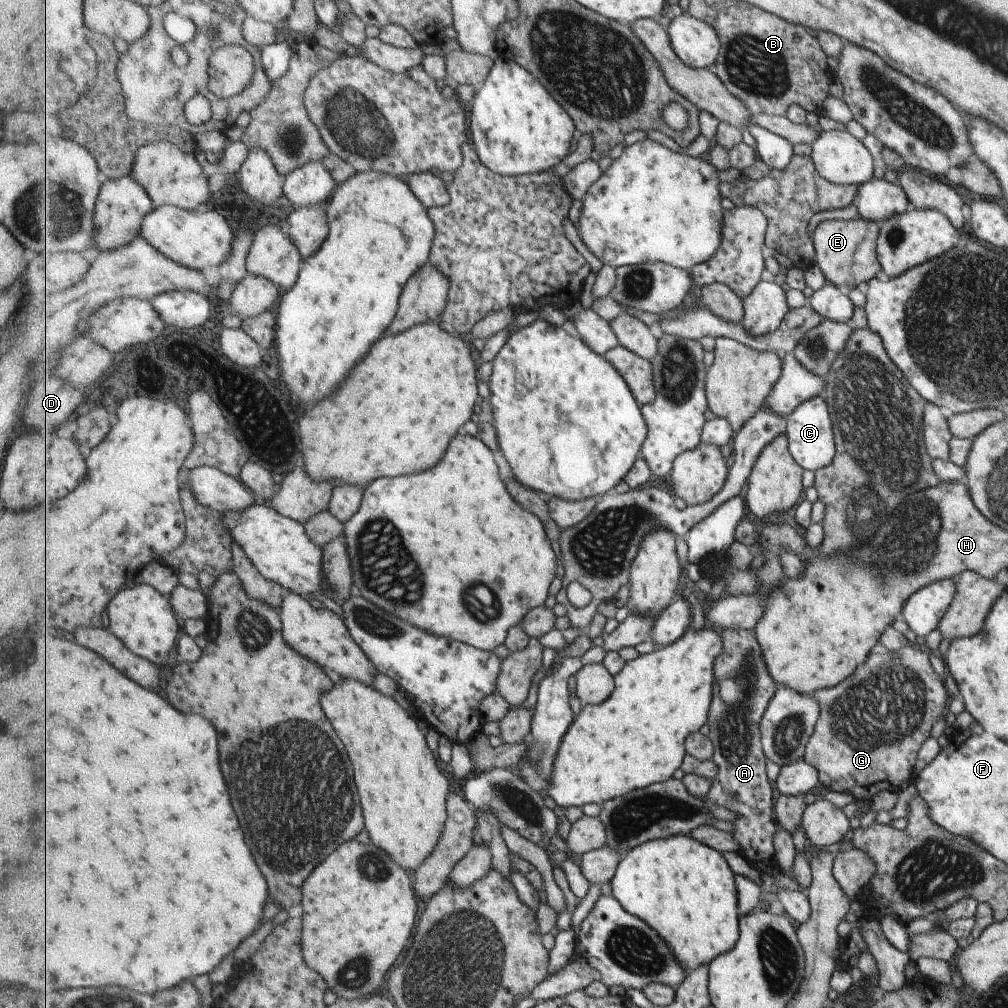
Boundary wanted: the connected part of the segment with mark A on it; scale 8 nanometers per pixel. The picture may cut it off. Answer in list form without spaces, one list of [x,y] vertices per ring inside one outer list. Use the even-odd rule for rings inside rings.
[[[723,629],[722,634],[725,648],[715,663],[717,682],[708,722],[715,751],[713,762],[719,766],[719,776],[713,780],[713,789],[709,790],[706,798],[715,806],[722,806],[738,815],[732,822],[734,831],[730,832],[731,836],[735,836],[739,842],[741,856],[762,872],[778,868],[775,834],[780,826],[771,816],[775,794],[765,770],[769,760],[763,752],[759,728],[771,699],[778,691],[778,684],[767,670],[763,649],[755,631]]]

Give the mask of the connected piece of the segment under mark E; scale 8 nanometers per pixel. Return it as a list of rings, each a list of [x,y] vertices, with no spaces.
[[[862,217],[848,220],[822,220],[810,237],[814,247],[813,262],[817,264],[827,283],[845,291],[863,287],[867,280],[871,280],[881,270],[876,257],[877,237],[876,221],[863,220]]]

